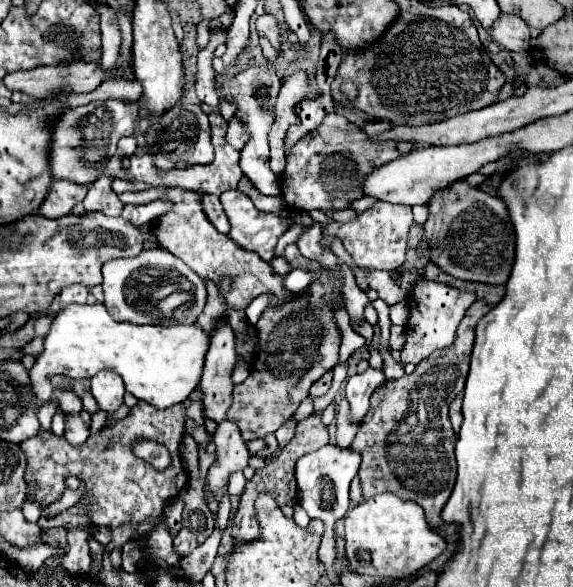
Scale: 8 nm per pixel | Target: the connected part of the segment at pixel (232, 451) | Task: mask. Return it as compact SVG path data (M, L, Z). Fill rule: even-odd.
M223 419L217 425L217 431L213 435L213 443L217 447L217 461L215 465L211 465L207 479L209 479L209 487L215 495L215 499L219 501L227 479L233 471L243 471L247 467L249 461L249 451L245 447L245 441L241 439L239 427L235 425L235 421L231 419Z

